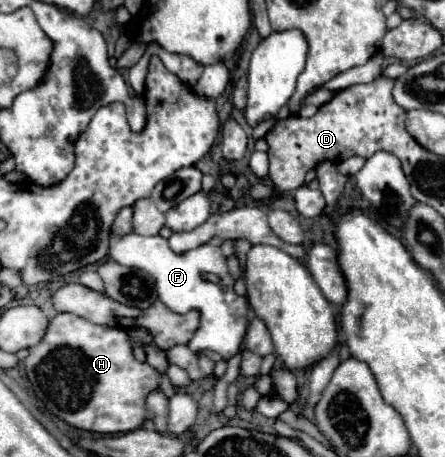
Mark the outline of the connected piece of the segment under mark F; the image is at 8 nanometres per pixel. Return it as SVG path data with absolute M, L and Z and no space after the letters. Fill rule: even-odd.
M129 232L125 236L111 234L109 236L109 258L119 262L121 266L139 268L145 270L155 278L155 288L159 294L159 300L175 314L187 314L189 310L199 310L201 324L195 336L189 340L189 348L193 352L201 350L213 350L219 352L225 360L229 360L233 354L241 350L245 328L247 328L247 310L249 304L245 296L235 294L233 290L233 276L229 274L227 260L221 252L221 248L203 244L199 248L187 250L183 254L177 254L169 248L169 242L155 234L155 236L139 236L135 232ZM205 274L219 276L219 282L205 280Z

